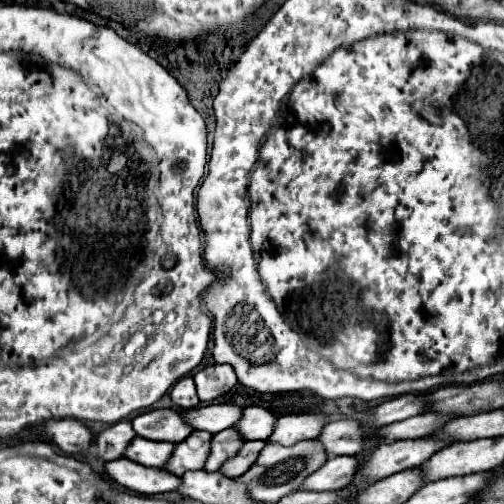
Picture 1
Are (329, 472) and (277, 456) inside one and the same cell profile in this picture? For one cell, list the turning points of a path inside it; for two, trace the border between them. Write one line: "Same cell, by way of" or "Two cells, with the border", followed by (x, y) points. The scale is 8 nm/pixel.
Two cells, with the border (299, 490), (302, 481), (305, 481), (308, 475), (322, 467), (326, 463), (327, 458)

